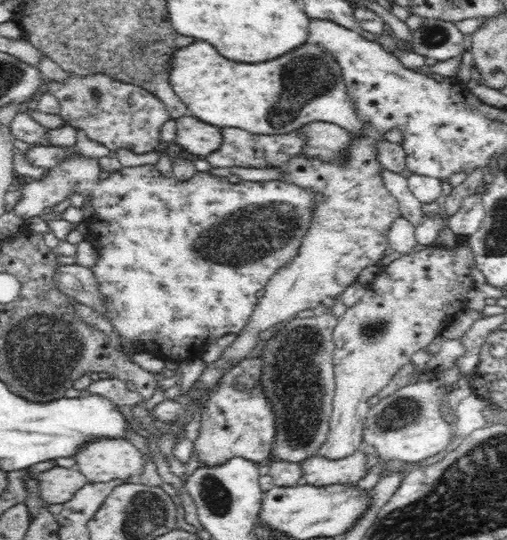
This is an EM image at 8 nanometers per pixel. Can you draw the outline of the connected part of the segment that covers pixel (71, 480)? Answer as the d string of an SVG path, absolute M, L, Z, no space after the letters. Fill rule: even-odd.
M55 466L36 475L40 497L49 504L66 503L89 481L76 468Z

